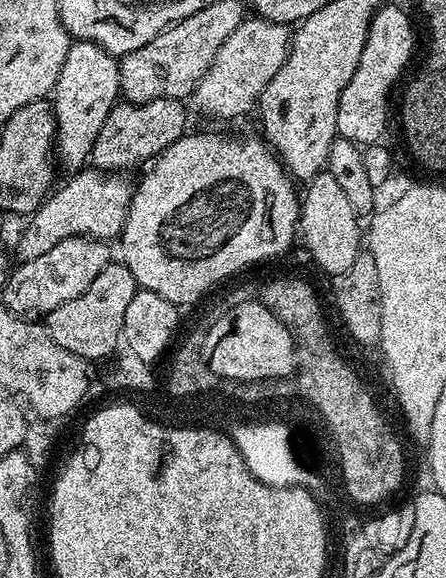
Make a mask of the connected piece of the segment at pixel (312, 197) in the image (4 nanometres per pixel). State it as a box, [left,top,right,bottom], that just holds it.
[300,172,364,276]

